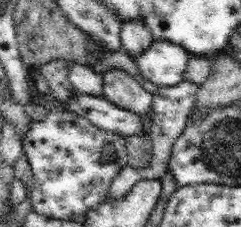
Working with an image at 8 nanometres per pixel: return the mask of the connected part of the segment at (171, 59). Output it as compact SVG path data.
M152 41L150 48L136 55L141 75L162 88L176 86L185 80L191 53L172 41Z

